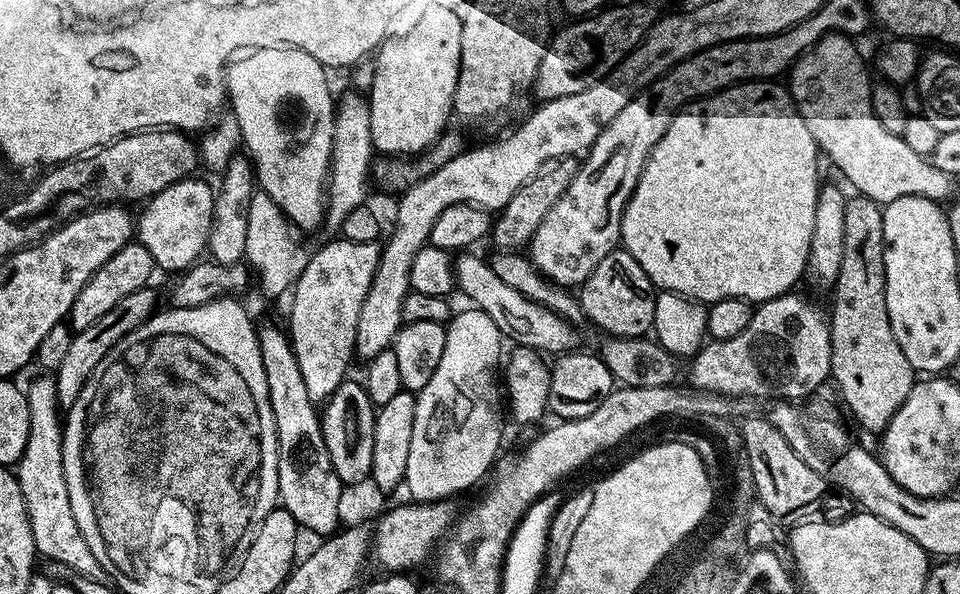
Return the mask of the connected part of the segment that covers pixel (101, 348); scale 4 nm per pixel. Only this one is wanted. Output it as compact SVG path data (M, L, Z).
M147 287L134 290L134 294L126 294L126 298L122 298L122 302L114 306L114 310L106 310L106 314L102 314L102 318L98 318L94 326L86 326L86 330L73 335L70 350L66 350L62 362L54 370L61 409L68 410L68 407L71 409L75 405L78 394L85 392L84 387L91 378L92 372L108 358L109 350L115 348L120 340L129 339L138 326L142 326L154 315L158 305L156 305L156 296L152 291L151 287Z

